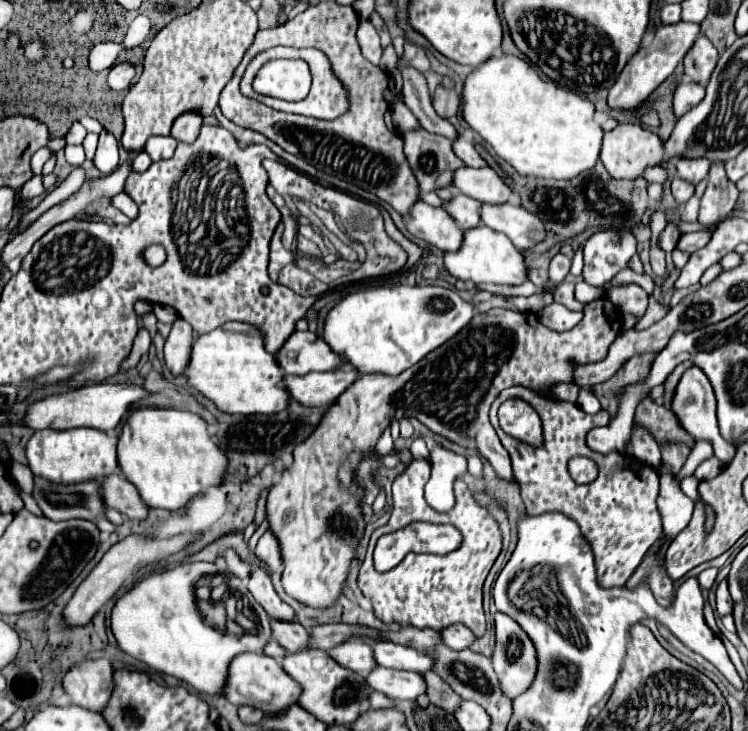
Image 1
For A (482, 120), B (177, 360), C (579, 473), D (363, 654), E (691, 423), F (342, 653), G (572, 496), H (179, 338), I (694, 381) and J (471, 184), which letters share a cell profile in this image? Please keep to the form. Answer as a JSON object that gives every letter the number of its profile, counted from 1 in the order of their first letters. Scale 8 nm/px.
{"A":1,"B":2,"C":3,"D":4,"E":5,"F":4,"G":6,"H":2,"I":5,"J":7}

